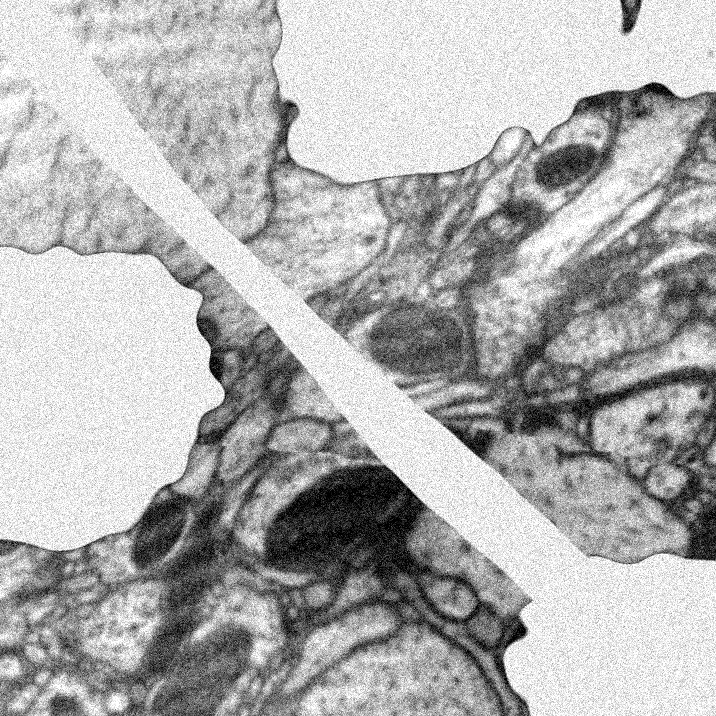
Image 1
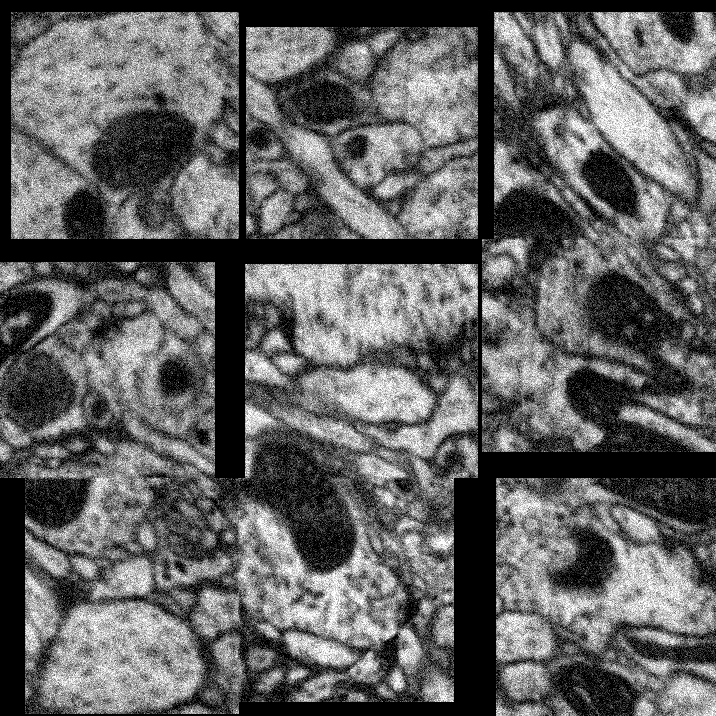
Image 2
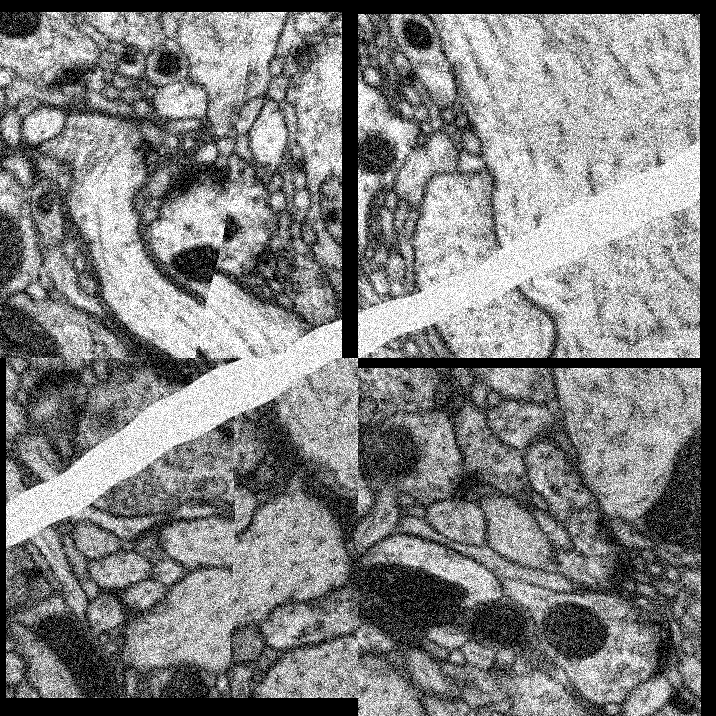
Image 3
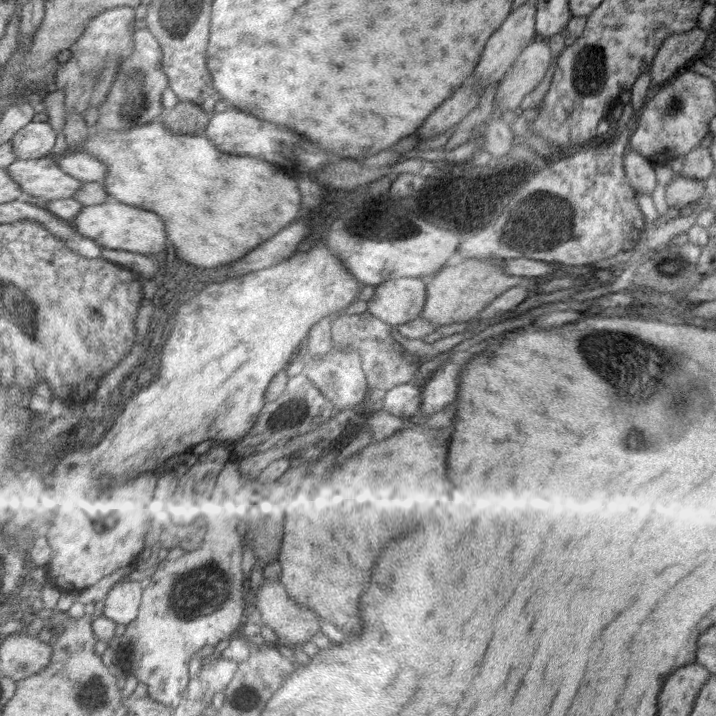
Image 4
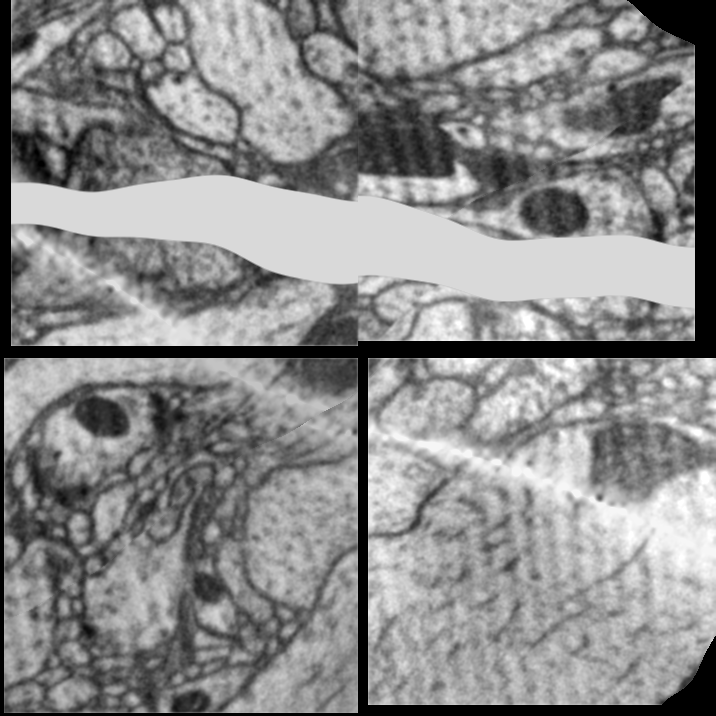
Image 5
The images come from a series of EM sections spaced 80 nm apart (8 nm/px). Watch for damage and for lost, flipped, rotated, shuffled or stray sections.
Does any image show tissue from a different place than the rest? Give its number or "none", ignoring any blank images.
2

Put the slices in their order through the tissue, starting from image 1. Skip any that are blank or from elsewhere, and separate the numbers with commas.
1, 5, 3, 4

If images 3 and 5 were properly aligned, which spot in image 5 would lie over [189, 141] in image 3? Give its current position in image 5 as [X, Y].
[23, 519]

